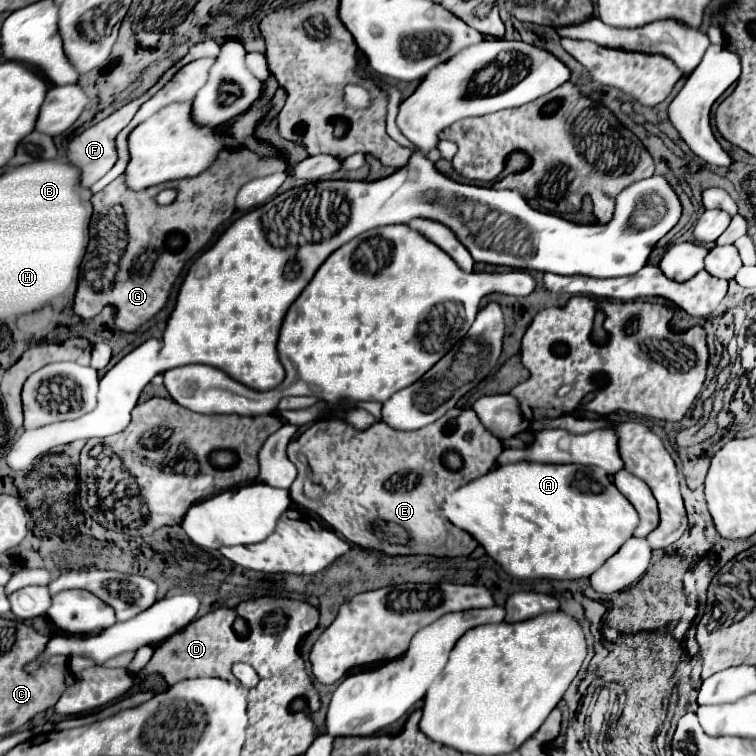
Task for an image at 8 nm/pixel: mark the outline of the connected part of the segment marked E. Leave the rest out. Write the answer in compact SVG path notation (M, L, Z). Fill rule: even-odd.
M453 408L441 420L417 430L417 432L397 432L389 428L385 422L375 422L371 428L357 430L349 426L343 418L327 418L317 420L311 428L307 428L299 438L289 442L287 454L293 464L297 464L297 452L303 452L313 470L313 478L321 484L327 494L321 500L307 500L301 488L301 472L297 480L289 488L289 496L295 504L319 514L319 518L331 526L337 534L341 534L347 542L357 544L361 548L379 550L383 554L397 554L397 546L413 546L413 550L425 550L425 546L433 546L433 556L469 556L477 542L469 534L461 534L455 530L449 520L441 512L443 488L459 488L495 468L499 454L503 452L503 444L491 432L483 428L477 414L467 408ZM471 432L473 438L465 440L463 436ZM449 454L457 454L461 458L461 466L451 468L447 462Z

